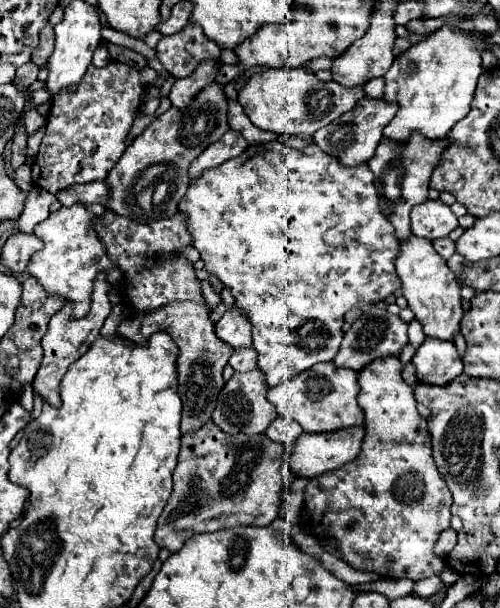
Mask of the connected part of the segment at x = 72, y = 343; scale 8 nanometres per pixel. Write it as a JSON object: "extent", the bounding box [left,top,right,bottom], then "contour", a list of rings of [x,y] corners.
{"extent":[34,271,112,407],"contour":[[[100,271],[94,283],[94,299],[92,299],[92,307],[88,311],[86,317],[82,319],[74,319],[72,317],[72,303],[66,303],[54,317],[52,323],[48,325],[48,333],[42,337],[42,349],[44,349],[44,359],[42,365],[38,369],[38,375],[34,379],[34,391],[40,393],[48,403],[52,403],[52,407],[60,407],[62,399],[60,399],[60,379],[64,377],[64,373],[70,369],[72,363],[76,363],[92,345],[92,341],[100,335],[100,329],[106,321],[106,317],[112,311],[112,303],[108,299],[110,295],[110,283],[108,283],[108,275],[106,271]]]}

